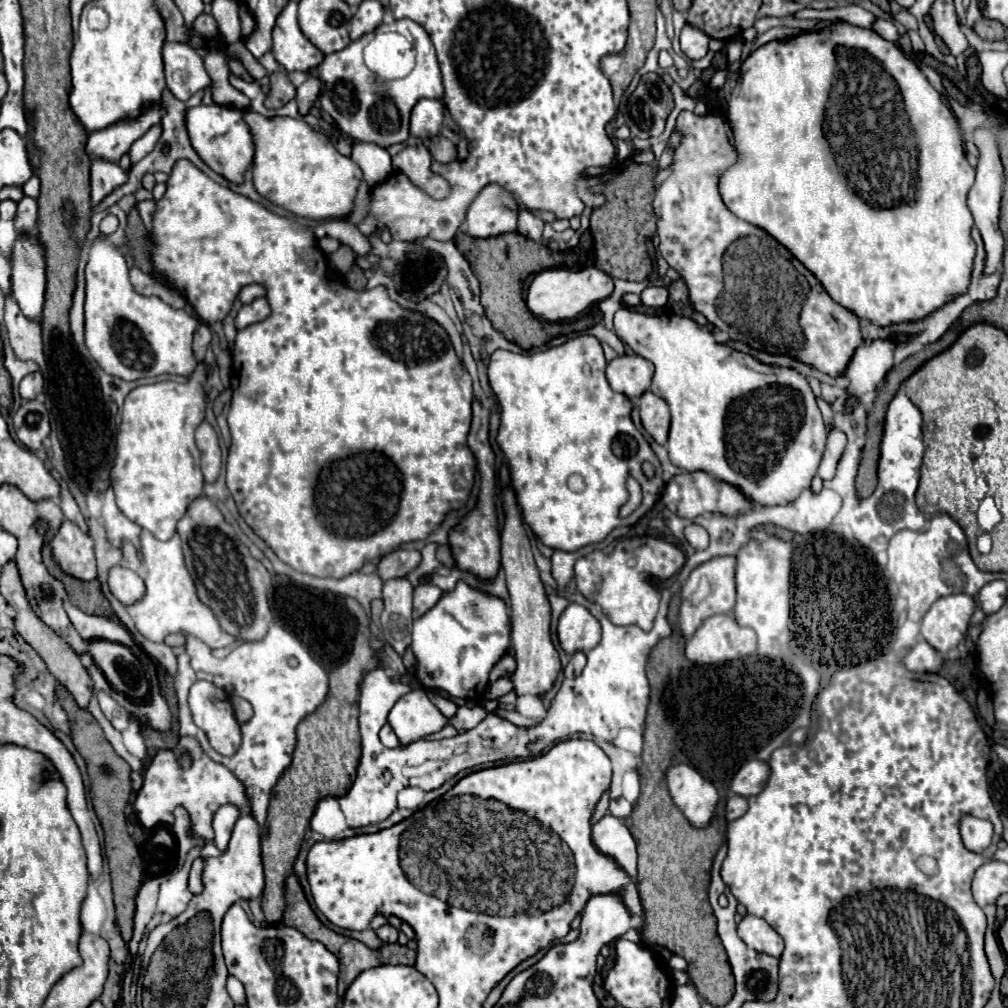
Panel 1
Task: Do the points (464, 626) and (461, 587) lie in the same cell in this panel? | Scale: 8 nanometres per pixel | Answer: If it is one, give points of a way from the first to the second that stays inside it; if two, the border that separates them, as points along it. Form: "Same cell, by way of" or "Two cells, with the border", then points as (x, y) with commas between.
Same cell, by way of (458, 607)

